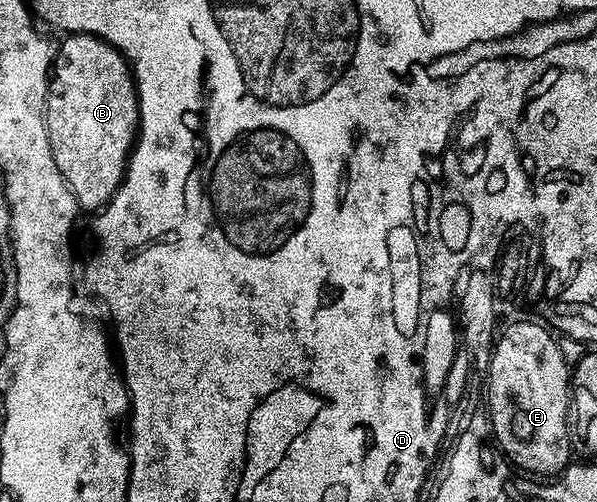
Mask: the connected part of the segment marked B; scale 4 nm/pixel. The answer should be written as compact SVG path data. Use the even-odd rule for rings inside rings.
M70 33L64 38L54 57L48 79L46 130L54 163L70 186L76 205L80 209L97 212L110 202L126 174L130 153L138 135L138 90L130 63L114 46L93 34Z

